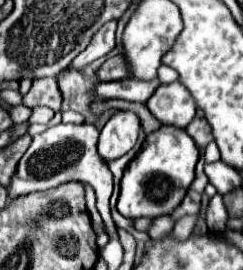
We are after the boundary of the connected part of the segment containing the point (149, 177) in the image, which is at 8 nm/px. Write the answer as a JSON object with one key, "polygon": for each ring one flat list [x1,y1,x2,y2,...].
{"polygon":[[160,127,150,133,142,145,142,151,130,161,122,177,122,189,118,197,118,211,124,217,162,217,172,215,172,211,182,203,188,193,190,183,194,181,194,167,198,163,198,147,194,139,178,127]]}

